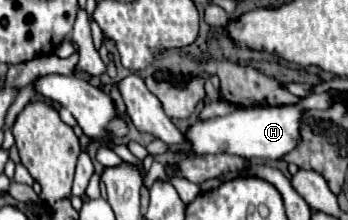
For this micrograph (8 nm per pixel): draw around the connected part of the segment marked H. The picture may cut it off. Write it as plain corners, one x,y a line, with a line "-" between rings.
248,107
236,109
230,115
214,117
208,121
196,121
188,131
186,139
194,151
194,155
204,153
230,153
244,159
282,159
294,147
300,145
300,125
302,125
304,109
300,107

